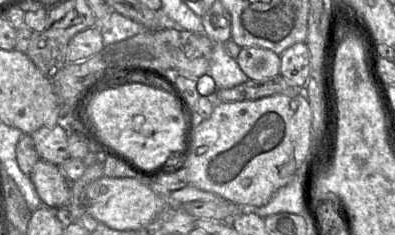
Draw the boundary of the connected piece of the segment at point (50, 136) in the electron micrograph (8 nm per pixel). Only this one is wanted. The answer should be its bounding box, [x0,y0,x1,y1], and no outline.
[31,123,70,166]

